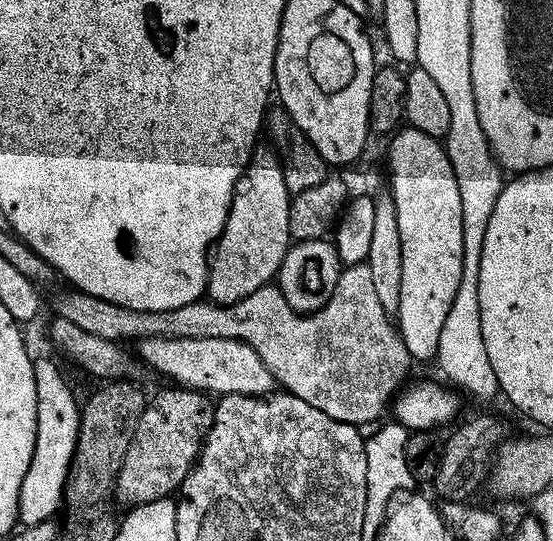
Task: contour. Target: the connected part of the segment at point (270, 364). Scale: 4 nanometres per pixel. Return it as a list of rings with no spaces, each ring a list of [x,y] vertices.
[[[367,262],[347,265],[334,286],[331,298],[324,308],[316,312],[295,312],[286,302],[275,283],[263,285],[240,301],[233,304],[215,304],[208,298],[195,300],[193,304],[178,306],[165,312],[139,312],[126,306],[106,302],[97,296],[91,296],[79,290],[56,292],[52,296],[53,313],[82,326],[98,338],[125,342],[135,341],[144,336],[165,336],[174,338],[228,338],[238,339],[254,348],[255,354],[262,358],[266,368],[273,374],[275,383],[285,392],[310,402],[318,410],[330,414],[338,422],[364,426],[371,420],[379,421],[380,415],[393,403],[394,397],[401,391],[402,385],[409,379],[408,367],[414,364],[412,355],[406,350],[399,331],[390,319],[390,313],[382,308],[382,301],[374,286],[374,277],[370,274]]]

